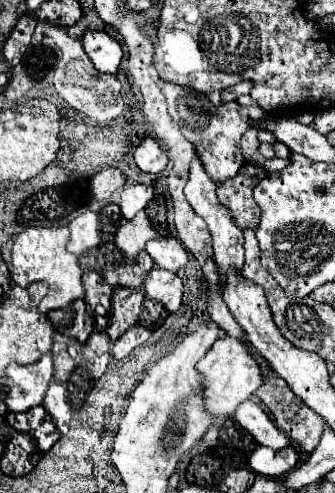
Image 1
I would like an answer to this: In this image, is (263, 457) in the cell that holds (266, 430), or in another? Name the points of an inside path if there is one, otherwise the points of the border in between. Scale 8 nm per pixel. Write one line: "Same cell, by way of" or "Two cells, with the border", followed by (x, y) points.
Two cells, with the border (256, 446), (262, 445), (267, 446), (272, 450), (281, 450), (293, 445)

